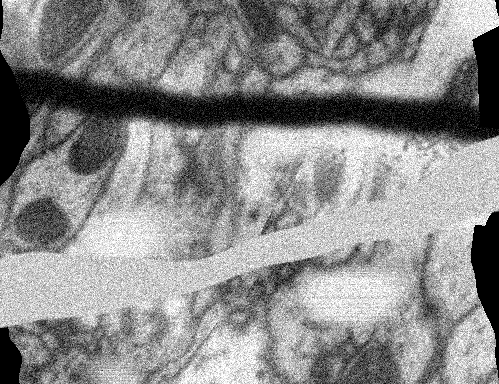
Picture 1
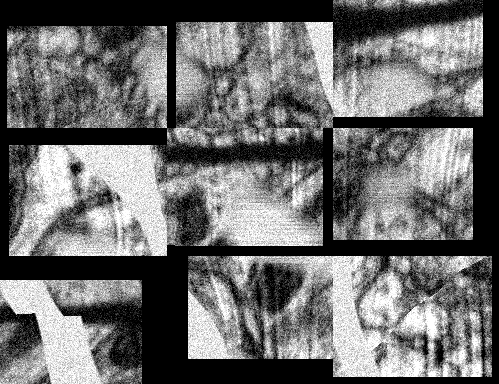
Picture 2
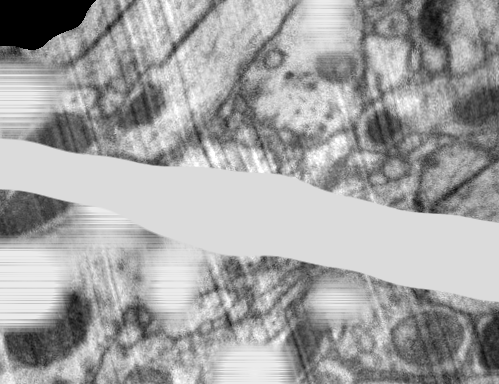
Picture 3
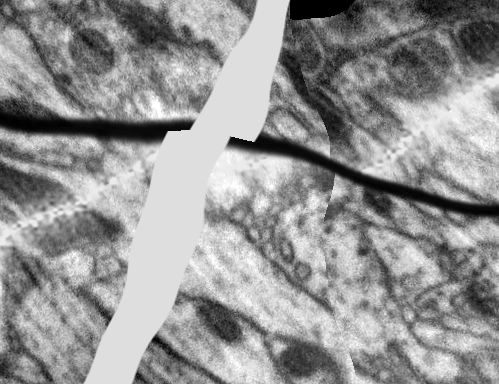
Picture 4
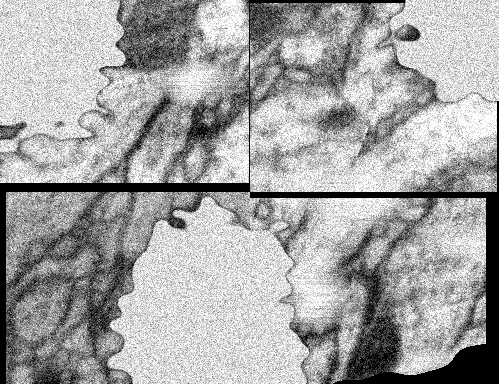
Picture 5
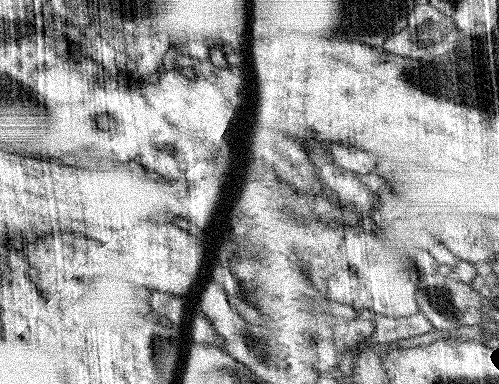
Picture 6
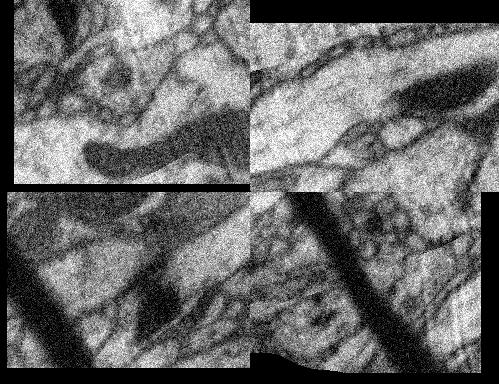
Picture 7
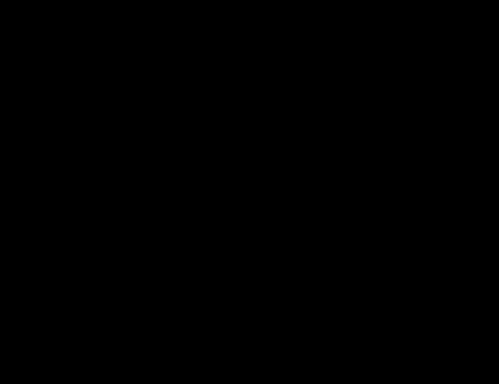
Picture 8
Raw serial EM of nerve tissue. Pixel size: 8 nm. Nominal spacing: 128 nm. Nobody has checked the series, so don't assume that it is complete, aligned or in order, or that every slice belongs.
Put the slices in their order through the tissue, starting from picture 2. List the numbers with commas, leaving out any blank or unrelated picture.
2, 1, 3, 4, 7, 5, 6

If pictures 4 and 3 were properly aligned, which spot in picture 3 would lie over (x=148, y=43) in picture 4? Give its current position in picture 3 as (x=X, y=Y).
(x=200, y=377)

